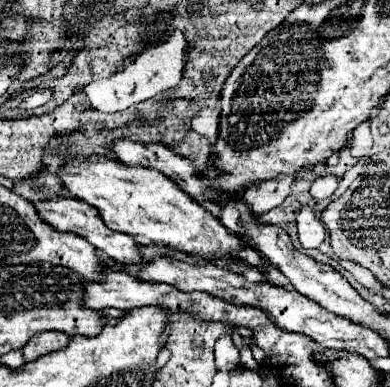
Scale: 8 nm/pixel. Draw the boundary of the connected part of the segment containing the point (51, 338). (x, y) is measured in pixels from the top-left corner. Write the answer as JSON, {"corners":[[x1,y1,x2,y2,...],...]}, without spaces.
{"corners":[[47,331,47,333,35,335,23,347,23,357,25,357,25,361,35,361,41,355,65,349,69,345,69,341,71,341,71,337,65,335,65,333,61,333,61,331]]}

